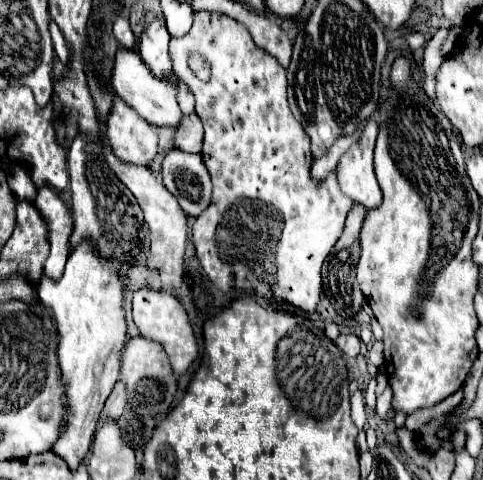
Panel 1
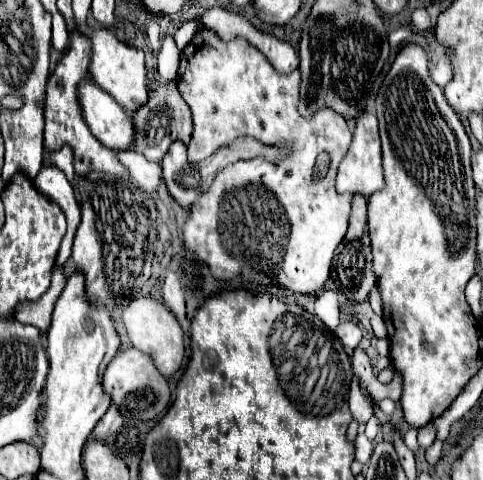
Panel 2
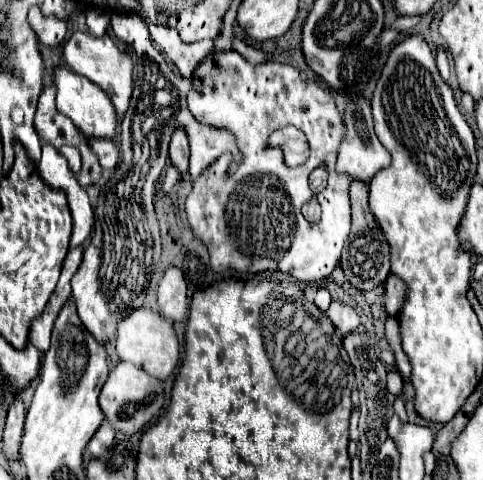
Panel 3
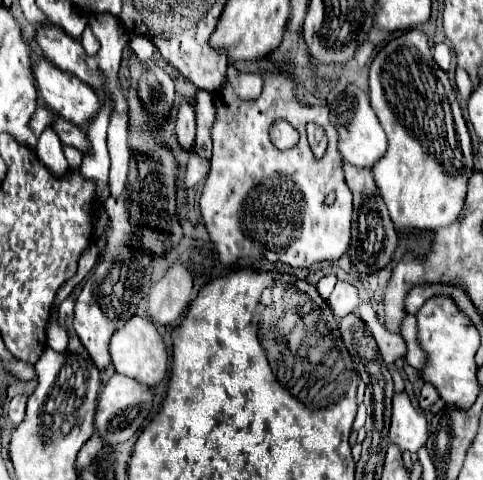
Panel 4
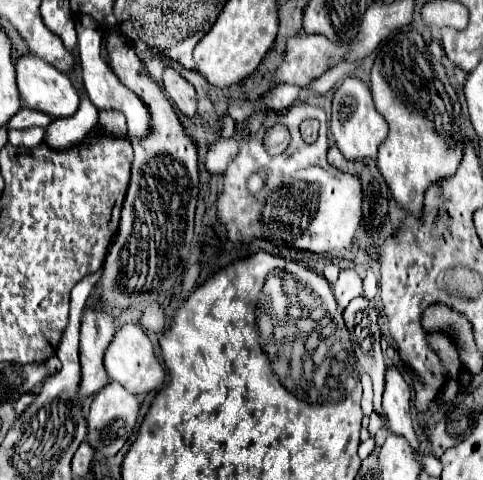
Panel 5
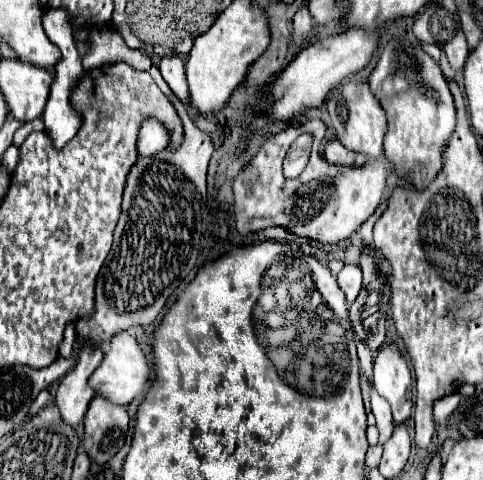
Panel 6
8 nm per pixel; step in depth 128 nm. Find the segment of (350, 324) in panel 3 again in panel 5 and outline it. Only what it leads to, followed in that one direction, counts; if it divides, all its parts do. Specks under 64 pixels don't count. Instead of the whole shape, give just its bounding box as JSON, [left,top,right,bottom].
[332,268,362,310]

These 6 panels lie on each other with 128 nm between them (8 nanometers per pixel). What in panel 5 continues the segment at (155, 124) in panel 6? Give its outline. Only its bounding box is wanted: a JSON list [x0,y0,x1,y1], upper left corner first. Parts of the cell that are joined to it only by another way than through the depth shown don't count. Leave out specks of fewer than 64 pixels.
[76,16,152,140]

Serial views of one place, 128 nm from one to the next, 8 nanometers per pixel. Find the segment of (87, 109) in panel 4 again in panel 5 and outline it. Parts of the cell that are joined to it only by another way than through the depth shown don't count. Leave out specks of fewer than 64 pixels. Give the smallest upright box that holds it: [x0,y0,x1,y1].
[14,56,78,118]

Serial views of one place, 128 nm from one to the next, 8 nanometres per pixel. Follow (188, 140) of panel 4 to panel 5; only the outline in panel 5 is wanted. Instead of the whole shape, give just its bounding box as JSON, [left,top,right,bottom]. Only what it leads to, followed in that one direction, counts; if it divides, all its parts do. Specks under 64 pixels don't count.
[164,68,196,116]

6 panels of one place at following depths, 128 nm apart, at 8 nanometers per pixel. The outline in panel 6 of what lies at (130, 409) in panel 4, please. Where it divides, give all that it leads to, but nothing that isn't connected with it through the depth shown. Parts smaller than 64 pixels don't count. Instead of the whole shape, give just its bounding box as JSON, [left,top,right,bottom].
[82,396,128,464]

